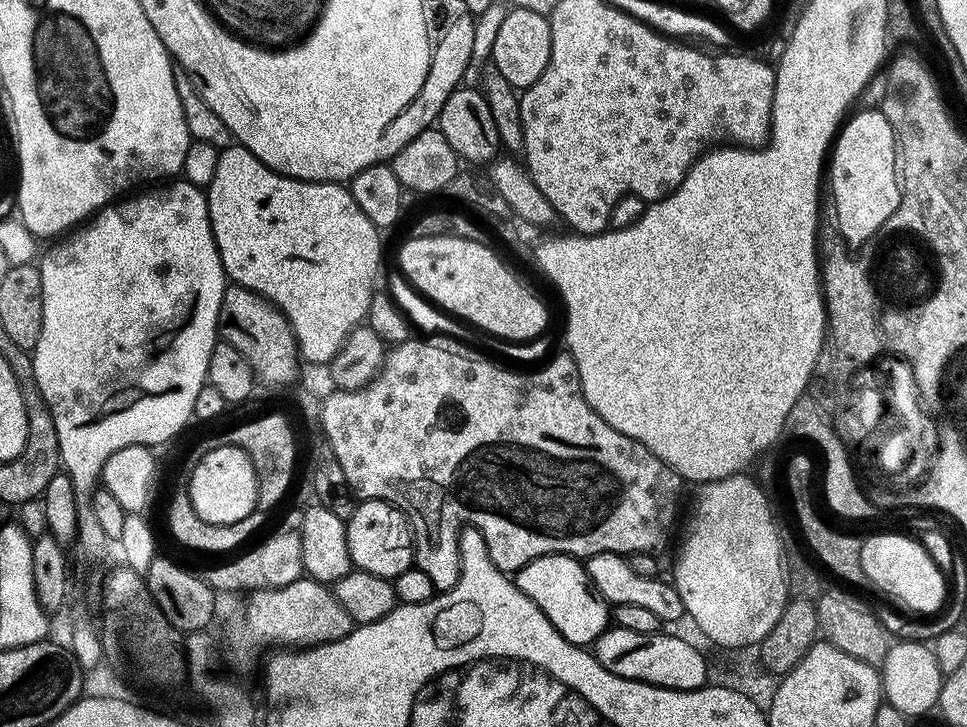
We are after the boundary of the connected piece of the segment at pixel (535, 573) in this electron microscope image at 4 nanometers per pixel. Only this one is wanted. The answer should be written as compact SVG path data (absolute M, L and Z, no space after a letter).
M543 556L534 558L520 571L515 573L516 585L546 614L546 618L572 644L581 646L595 645L597 638L610 626L610 605L607 600L597 596L591 580L588 579L588 569L574 556Z

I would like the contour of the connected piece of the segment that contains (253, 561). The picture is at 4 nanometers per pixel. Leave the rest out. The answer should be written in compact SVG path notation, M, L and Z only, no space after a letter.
M303 509L290 511L279 524L278 528L254 548L249 547L232 561L201 569L200 577L217 593L233 592L235 594L260 591L262 589L278 589L301 579L304 563L302 562L302 528Z

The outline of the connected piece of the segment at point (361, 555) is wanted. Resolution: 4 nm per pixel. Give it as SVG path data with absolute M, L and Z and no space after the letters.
M360 500L356 505L354 514L346 521L346 550L350 550L352 567L357 572L378 574L378 578L386 578L393 582L399 576L406 574L414 566L414 533L408 517L401 508L395 508L385 500Z

